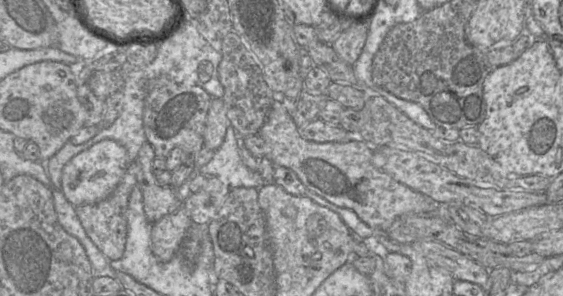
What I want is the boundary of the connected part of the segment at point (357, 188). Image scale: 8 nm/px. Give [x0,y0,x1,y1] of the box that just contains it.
[258,98,440,230]

